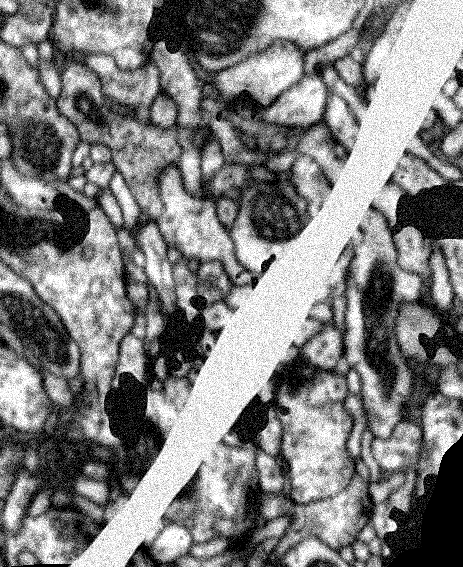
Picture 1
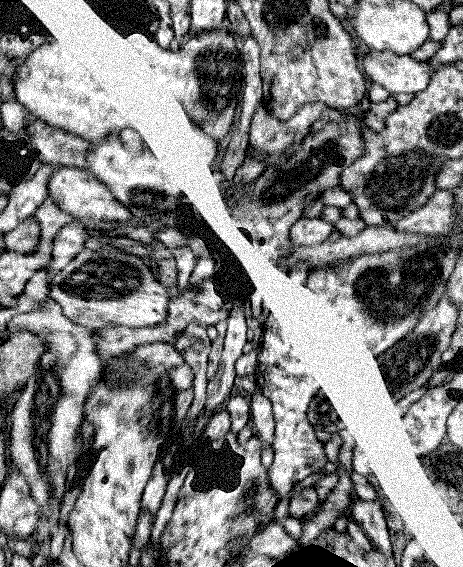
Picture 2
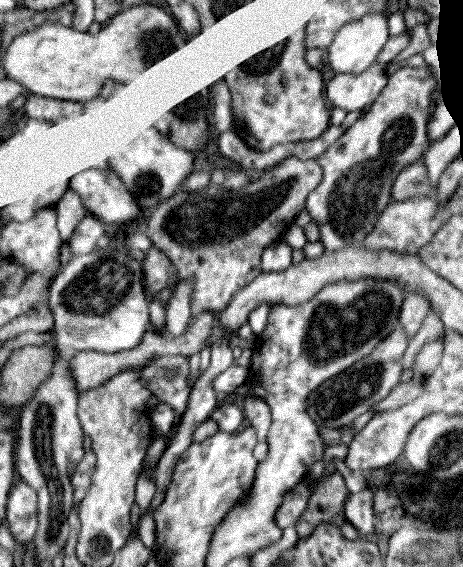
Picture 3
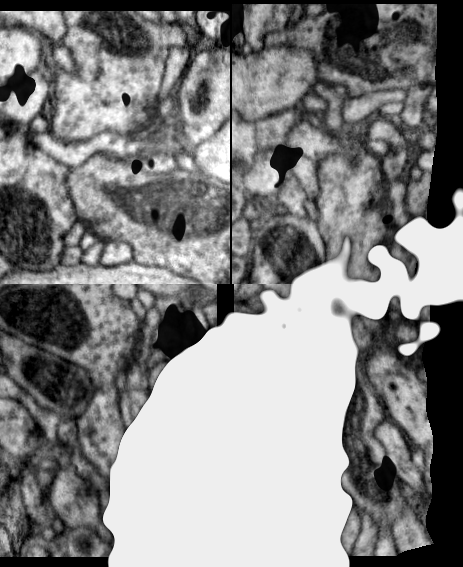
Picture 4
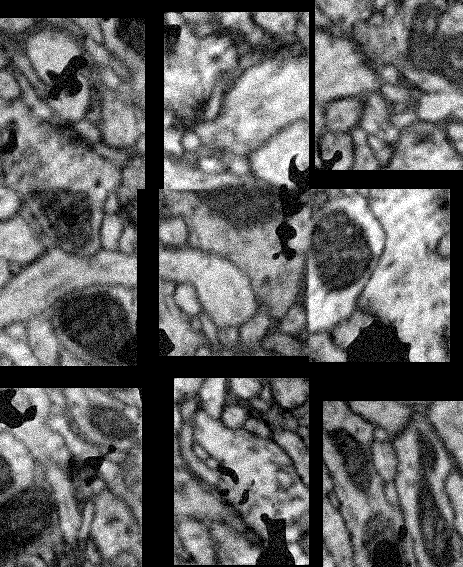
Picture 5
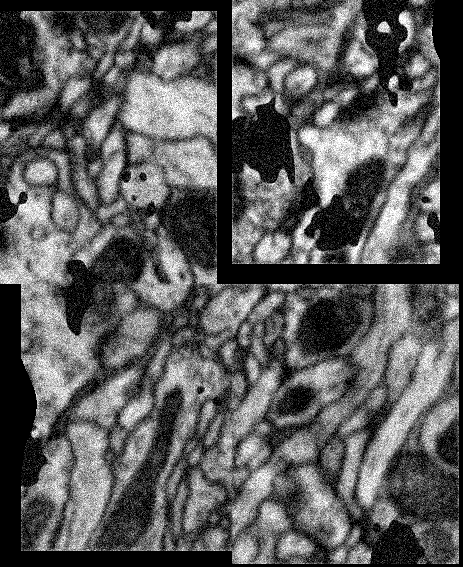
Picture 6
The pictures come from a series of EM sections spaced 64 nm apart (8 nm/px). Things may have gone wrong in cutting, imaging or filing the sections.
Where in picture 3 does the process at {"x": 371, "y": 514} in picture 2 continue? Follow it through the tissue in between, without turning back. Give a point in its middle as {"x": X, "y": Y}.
{"x": 358, "y": 512}

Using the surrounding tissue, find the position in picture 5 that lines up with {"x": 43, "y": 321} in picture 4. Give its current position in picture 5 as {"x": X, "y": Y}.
{"x": 94, "y": 332}

